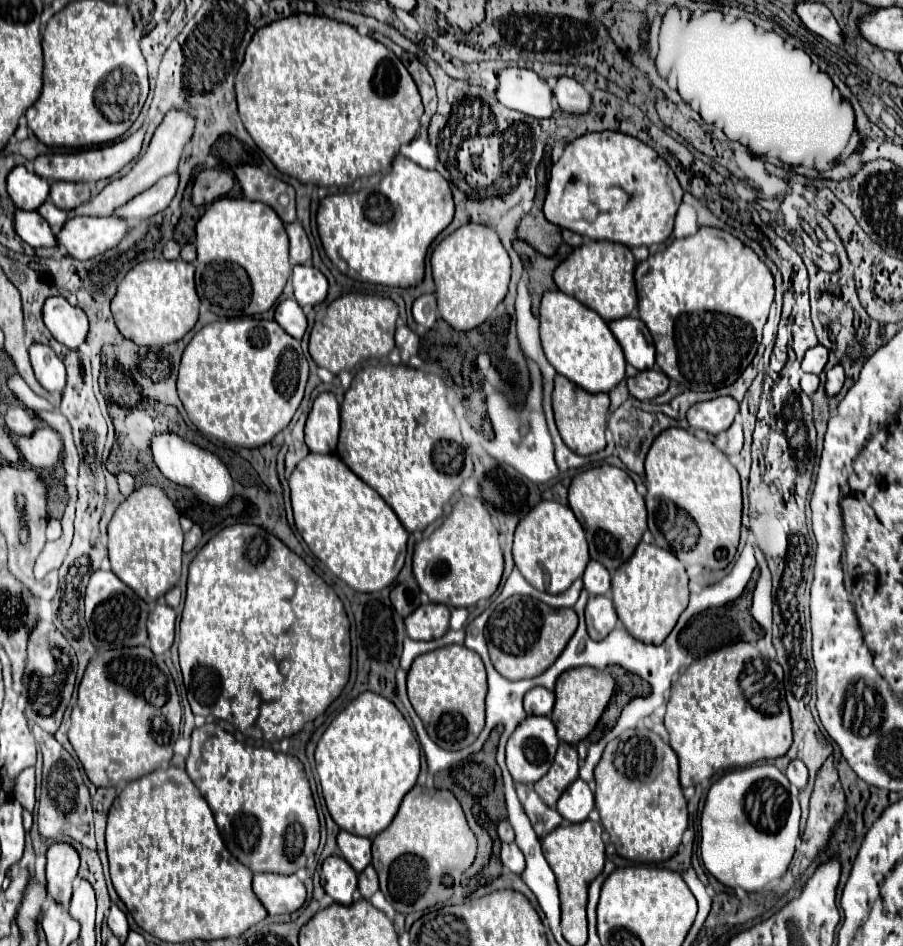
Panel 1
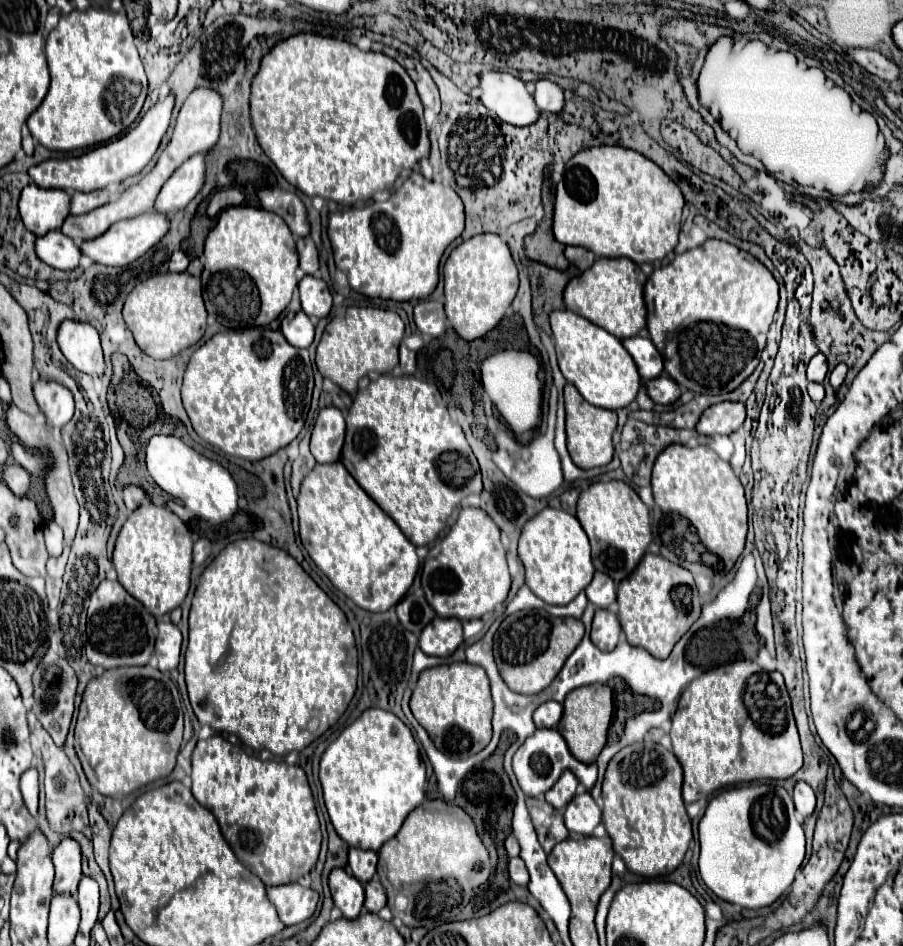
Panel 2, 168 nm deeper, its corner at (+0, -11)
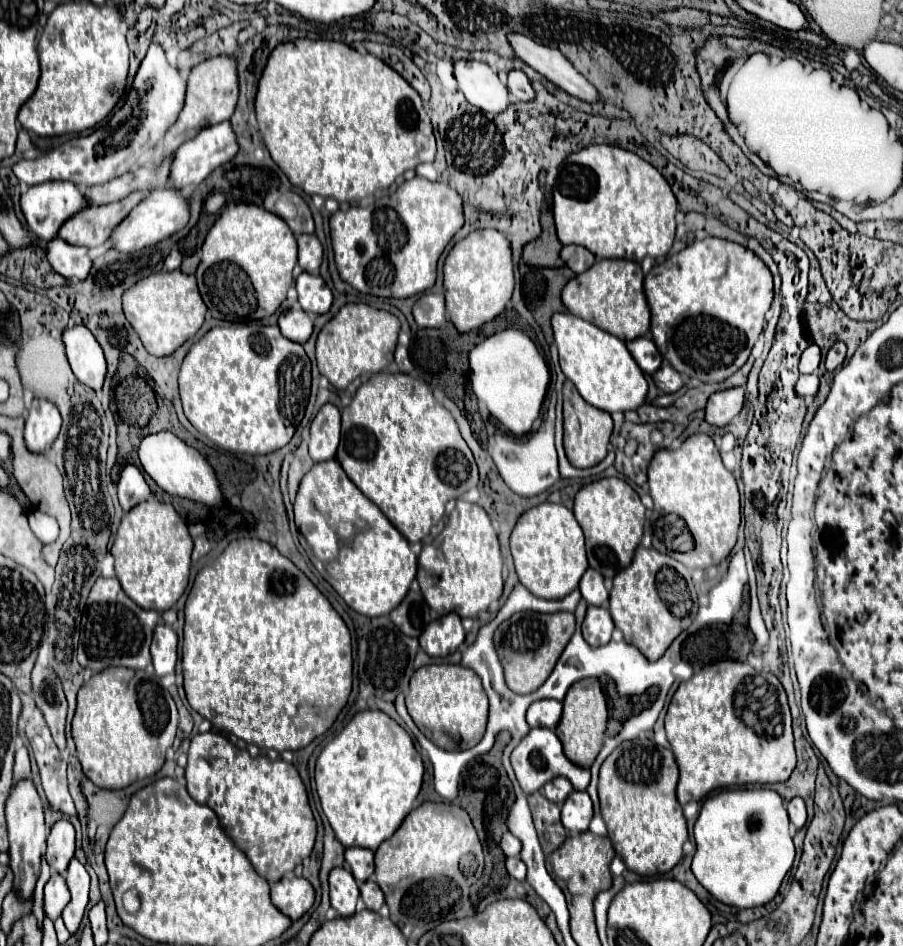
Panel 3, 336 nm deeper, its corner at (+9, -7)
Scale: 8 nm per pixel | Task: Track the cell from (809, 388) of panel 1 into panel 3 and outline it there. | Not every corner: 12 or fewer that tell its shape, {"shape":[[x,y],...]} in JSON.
{"shape":[[817,374],[799,376],[795,390],[799,396],[815,396]]}

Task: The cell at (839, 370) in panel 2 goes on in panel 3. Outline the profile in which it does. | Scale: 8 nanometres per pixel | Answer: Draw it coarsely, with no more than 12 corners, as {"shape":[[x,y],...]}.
{"shape":[[835,342],[827,352],[825,368],[833,372],[845,360],[847,346]]}

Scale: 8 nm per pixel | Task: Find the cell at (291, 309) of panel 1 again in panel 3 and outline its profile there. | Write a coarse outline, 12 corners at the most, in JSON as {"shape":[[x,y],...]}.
{"shape":[[291,308],[279,316],[289,340],[305,344],[313,320],[305,310]]}

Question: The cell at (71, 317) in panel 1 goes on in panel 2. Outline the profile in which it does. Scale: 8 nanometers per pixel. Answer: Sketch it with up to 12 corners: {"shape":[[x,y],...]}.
{"shape":[[62,320],[58,346],[66,360],[92,376],[104,372],[94,326]]}

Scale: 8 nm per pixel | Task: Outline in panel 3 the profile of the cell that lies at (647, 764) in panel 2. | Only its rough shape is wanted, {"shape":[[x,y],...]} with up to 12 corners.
{"shape":[[623,742],[599,800],[627,868],[665,874],[687,824],[673,752]]}

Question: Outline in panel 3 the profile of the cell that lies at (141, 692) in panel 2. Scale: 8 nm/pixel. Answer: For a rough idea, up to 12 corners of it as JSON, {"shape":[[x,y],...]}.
{"shape":[[151,670],[77,694],[73,740],[99,788],[155,776],[177,708]]}

